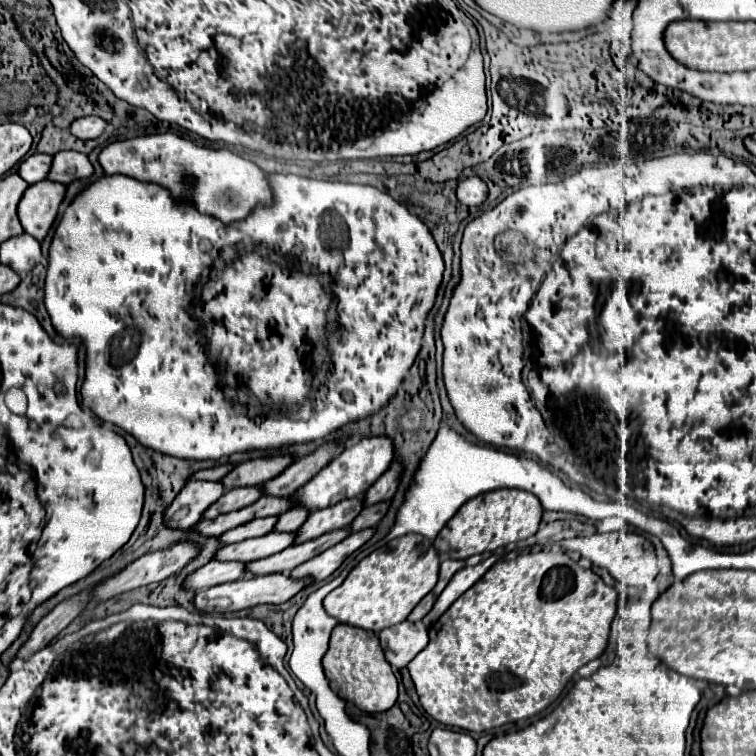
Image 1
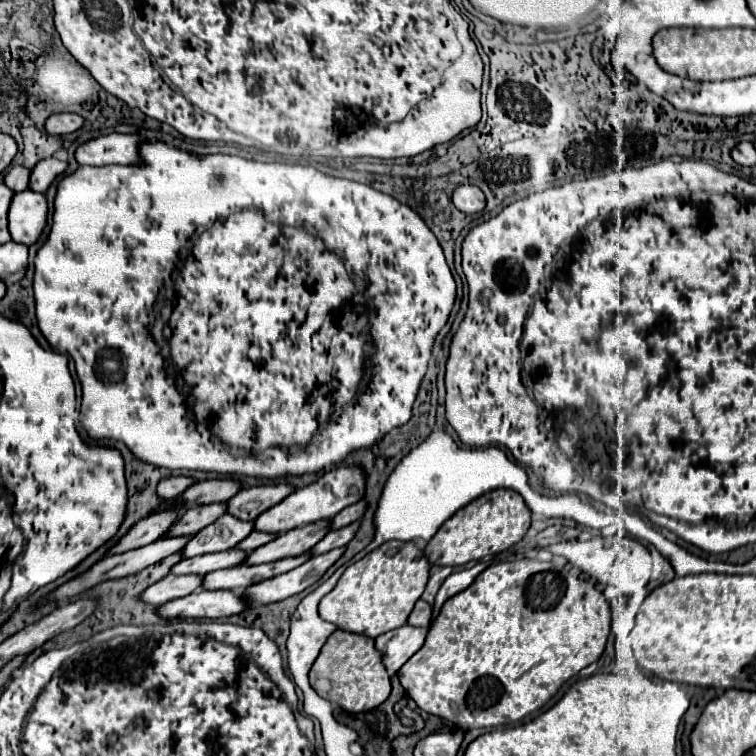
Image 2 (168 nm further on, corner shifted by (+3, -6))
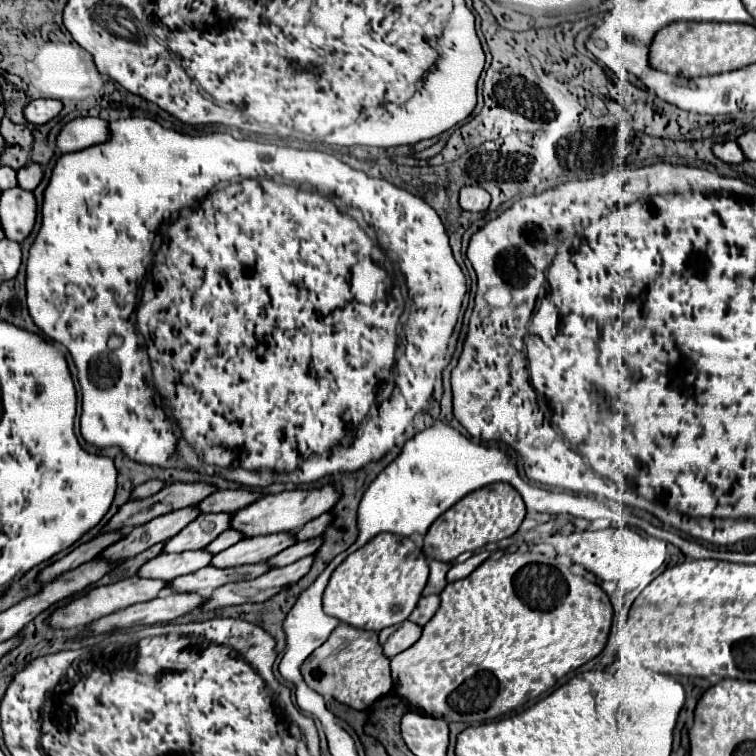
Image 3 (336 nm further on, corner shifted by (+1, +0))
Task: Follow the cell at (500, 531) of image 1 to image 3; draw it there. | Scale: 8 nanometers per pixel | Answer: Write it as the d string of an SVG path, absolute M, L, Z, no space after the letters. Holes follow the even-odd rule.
M493 483L487 487L481 487L479 491L473 491L465 495L445 517L439 517L425 535L423 553L427 559L437 561L455 561L465 551L477 551L487 543L497 543L505 537L511 537L525 517L525 503L521 495L515 491L515 487L509 487L507 483Z

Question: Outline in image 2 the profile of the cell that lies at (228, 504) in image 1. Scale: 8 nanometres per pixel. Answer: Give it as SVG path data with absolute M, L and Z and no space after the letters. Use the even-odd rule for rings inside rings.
M209 503L201 507L189 507L185 509L177 523L173 523L167 531L167 537L189 537L201 531L203 527L211 525L217 517L225 513L225 503Z

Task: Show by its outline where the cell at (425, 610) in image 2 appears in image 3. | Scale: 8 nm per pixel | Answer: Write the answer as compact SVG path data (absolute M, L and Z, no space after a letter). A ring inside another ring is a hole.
M427 595L427 597L421 597L415 611L409 615L409 619L417 625L425 625L433 615L435 611L439 609L439 595Z

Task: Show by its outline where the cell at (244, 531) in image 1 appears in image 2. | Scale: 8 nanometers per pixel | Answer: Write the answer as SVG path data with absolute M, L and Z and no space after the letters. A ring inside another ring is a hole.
M225 513L215 523L211 523L211 527L195 533L179 553L183 557L197 557L227 551L233 549L241 539L245 539L251 531L253 531L251 523L233 519L229 513Z

